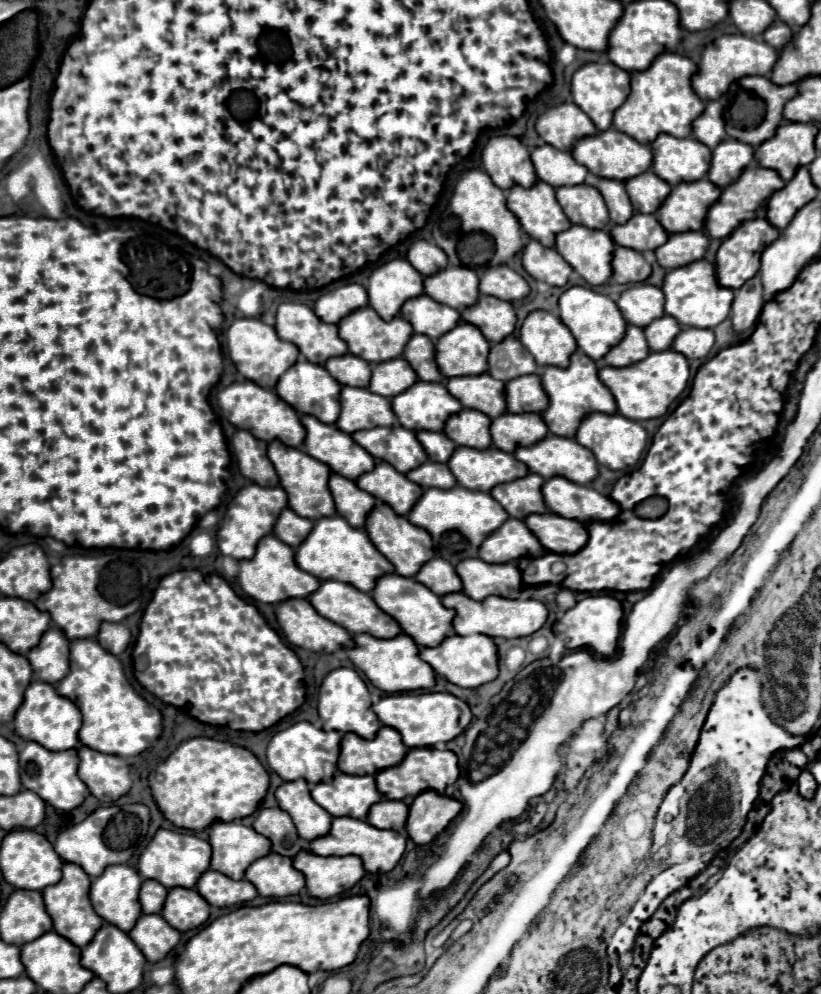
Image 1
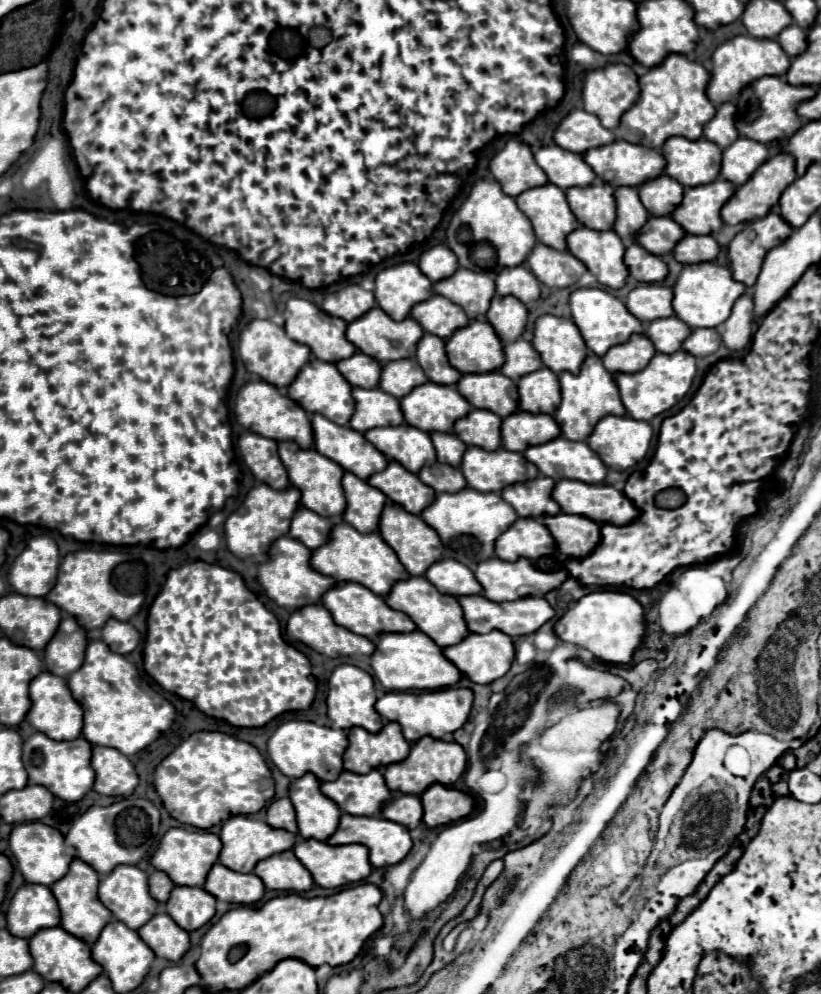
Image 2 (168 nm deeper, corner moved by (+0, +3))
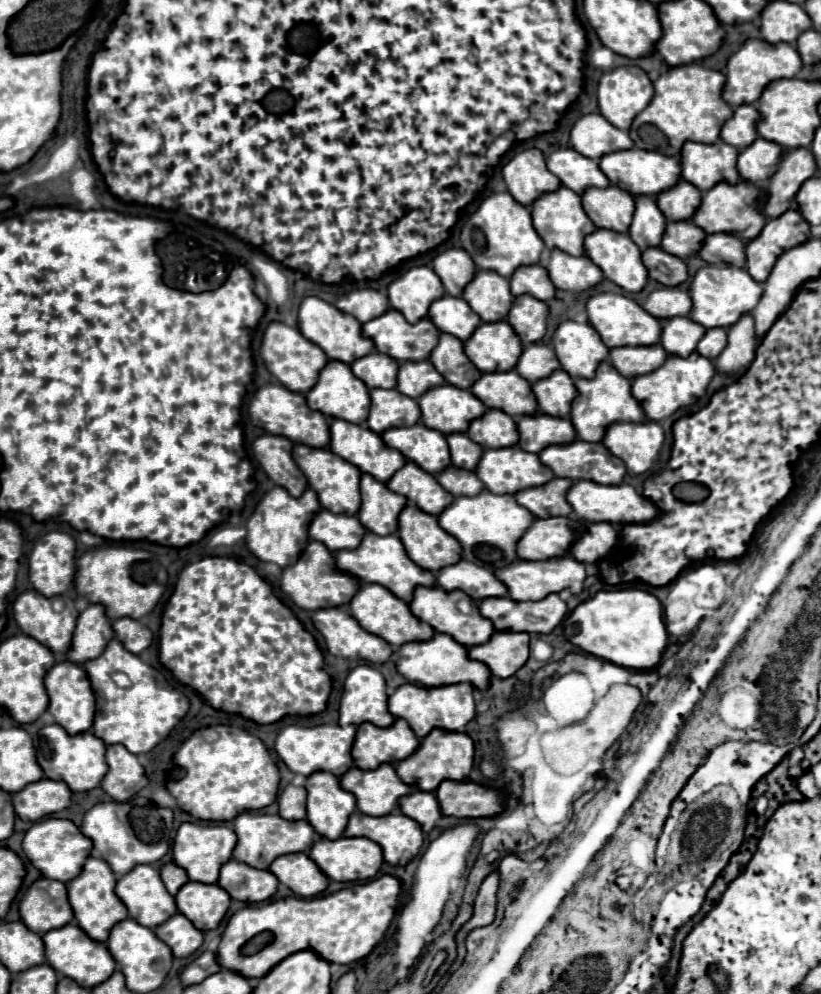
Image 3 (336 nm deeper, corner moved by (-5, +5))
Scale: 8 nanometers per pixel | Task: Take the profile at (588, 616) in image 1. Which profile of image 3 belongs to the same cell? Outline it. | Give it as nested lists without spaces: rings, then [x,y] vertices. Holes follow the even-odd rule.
[[[641,589],[599,591],[595,597],[579,603],[563,621],[563,635],[583,651],[629,669],[653,669],[659,665],[669,635],[663,623],[661,601]]]

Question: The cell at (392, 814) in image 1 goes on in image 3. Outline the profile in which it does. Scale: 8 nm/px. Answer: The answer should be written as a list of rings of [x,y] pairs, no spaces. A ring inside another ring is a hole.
[[[413,791],[411,795],[403,797],[399,801],[399,809],[407,817],[415,819],[425,833],[429,833],[435,827],[435,823],[443,817],[435,793],[427,793],[427,791]]]

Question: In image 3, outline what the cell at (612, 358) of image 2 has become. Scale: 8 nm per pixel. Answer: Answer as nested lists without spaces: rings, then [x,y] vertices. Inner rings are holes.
[[[661,345],[615,347],[615,349],[611,349],[609,359],[623,377],[633,379],[637,375],[645,375],[645,373],[661,367],[661,363],[665,363],[665,359],[667,359],[667,353]]]

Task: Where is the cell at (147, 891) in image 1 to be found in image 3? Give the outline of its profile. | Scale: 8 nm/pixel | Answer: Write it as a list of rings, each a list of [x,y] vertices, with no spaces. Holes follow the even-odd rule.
[[[175,863],[163,865],[163,869],[161,869],[161,879],[163,879],[163,883],[165,883],[165,887],[167,887],[167,891],[169,891],[171,895],[177,895],[177,891],[189,881],[185,869],[177,867]]]

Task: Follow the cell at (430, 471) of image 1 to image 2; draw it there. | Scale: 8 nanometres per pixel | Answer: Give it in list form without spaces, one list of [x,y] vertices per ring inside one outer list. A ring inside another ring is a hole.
[[[434,463],[418,471],[420,481],[424,481],[428,487],[432,487],[436,493],[456,493],[466,487],[466,479],[460,469],[444,463]]]

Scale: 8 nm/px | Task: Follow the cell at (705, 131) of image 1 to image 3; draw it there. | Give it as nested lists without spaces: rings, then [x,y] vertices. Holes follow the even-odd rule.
[[[741,105],[735,115],[723,125],[721,139],[737,149],[749,147],[757,139],[757,109],[753,105]]]

